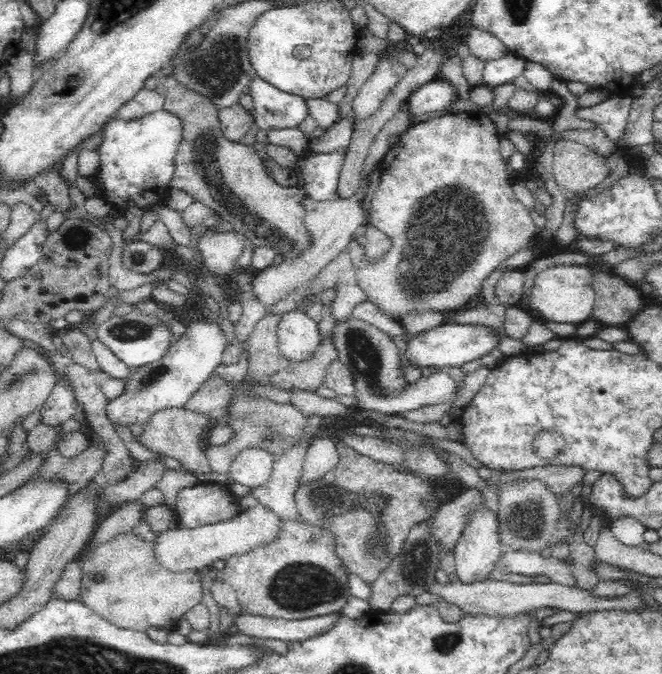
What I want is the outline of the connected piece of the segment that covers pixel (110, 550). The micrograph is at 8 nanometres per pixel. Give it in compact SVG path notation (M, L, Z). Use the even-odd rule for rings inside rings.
M135 528L118 530L110 534L106 540L97 540L95 534L84 554L78 556L80 563L80 598L92 610L108 618L110 622L120 627L130 628L138 632L147 632L156 628L168 633L178 628L178 622L193 606L202 603L204 598L204 576L206 568L188 568L188 570L172 570L164 566L157 555L157 540L147 540L135 531Z

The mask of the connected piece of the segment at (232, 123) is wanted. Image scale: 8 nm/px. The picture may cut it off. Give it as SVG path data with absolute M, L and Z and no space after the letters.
M238 100L232 106L222 106L217 109L221 131L230 141L239 142L255 123L255 115L246 110Z

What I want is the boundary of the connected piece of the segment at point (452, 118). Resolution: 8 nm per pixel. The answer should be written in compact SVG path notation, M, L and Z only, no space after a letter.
M443 111L440 115L432 115L420 122L414 122L406 132L402 133L398 142L394 143L389 151L381 160L380 166L380 182L376 186L376 190L372 192L372 202L370 206L371 224L374 227L388 232L392 237L392 247L384 252L382 257L370 257L370 253L366 251L365 246L360 246L356 241L356 236L349 241L347 252L352 260L356 281L366 293L368 299L374 301L382 311L402 318L413 309L424 309L425 307L434 307L442 313L446 313L451 309L462 307L472 300L476 300L481 295L482 282L492 274L502 262L505 262L513 253L520 248L525 247L531 238L534 238L540 232L536 229L530 211L524 206L521 200L513 191L512 180L508 176L509 168L506 166L502 154L500 153L500 137L501 134L497 130L497 125L492 117L485 115L479 111L451 112Z

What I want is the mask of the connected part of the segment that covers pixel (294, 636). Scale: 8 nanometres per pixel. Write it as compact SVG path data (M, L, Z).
M342 608L330 614L302 618L300 620L271 619L244 613L233 619L241 634L256 638L274 638L276 640L301 641L327 633L344 617Z

